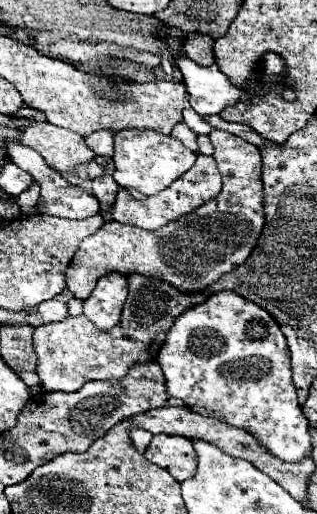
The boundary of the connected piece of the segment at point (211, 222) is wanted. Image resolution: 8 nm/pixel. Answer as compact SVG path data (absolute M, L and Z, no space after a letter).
M211 131L209 139L215 147L215 161L223 177L223 189L217 197L181 215L179 219L147 231L137 225L107 221L95 235L83 239L75 251L67 271L67 289L77 299L87 299L99 277L109 273L145 275L173 283L181 293L203 293L223 273L239 267L255 247L263 219L263 187L261 187L261 153L255 145L245 143L225 131Z

